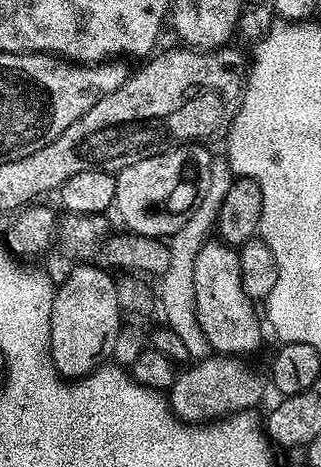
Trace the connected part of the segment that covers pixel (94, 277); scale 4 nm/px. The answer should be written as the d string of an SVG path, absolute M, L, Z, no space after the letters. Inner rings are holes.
M78 263L66 279L55 286L53 310L50 311L50 351L52 362L65 379L79 379L93 373L111 358L114 342L118 340L118 331L122 327L122 310L118 303L116 277L99 264Z

